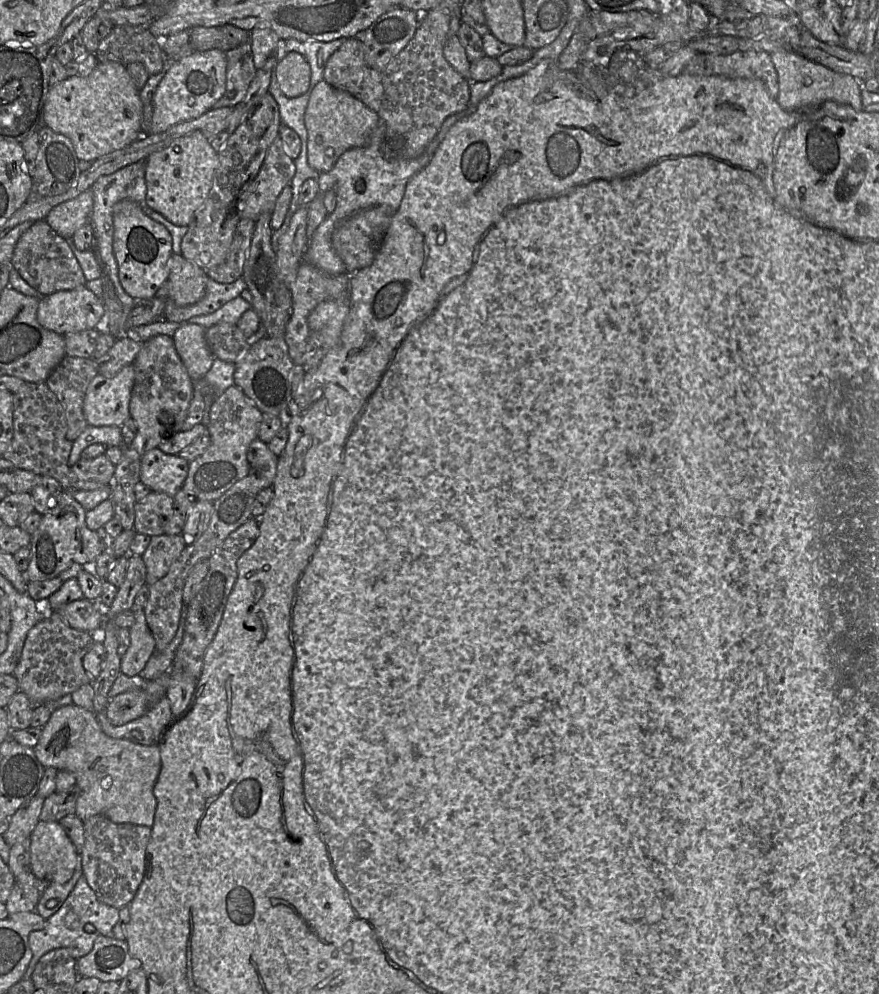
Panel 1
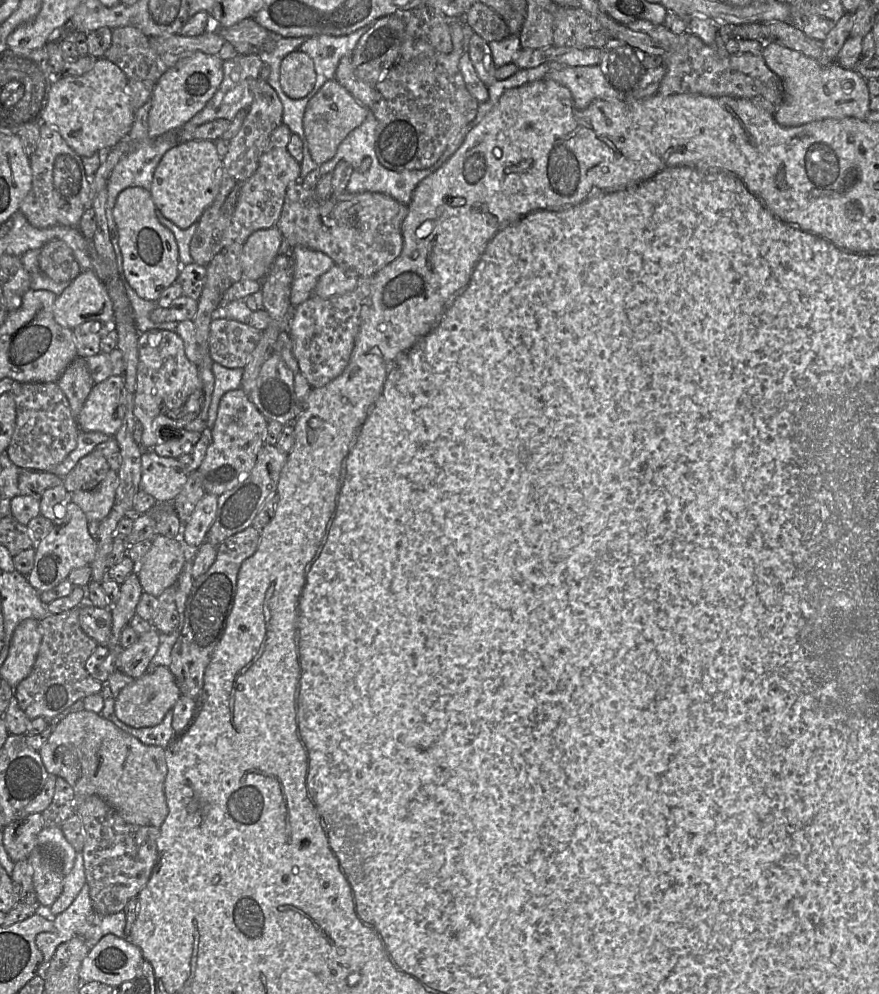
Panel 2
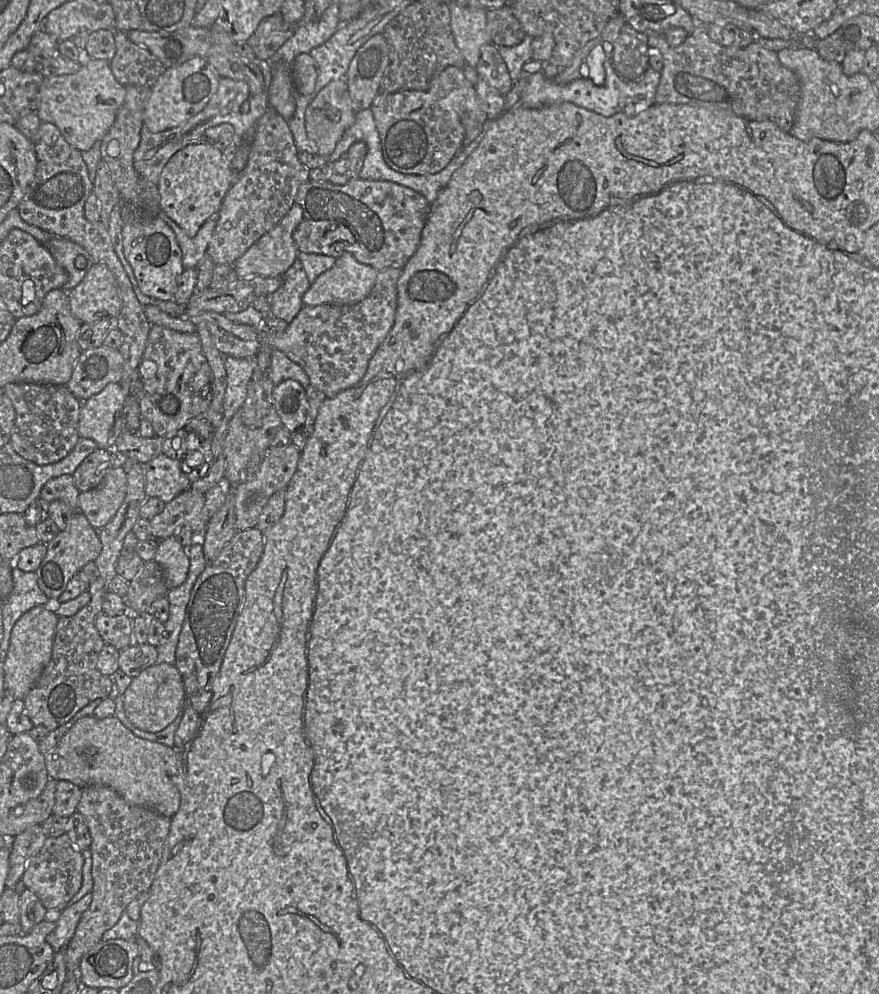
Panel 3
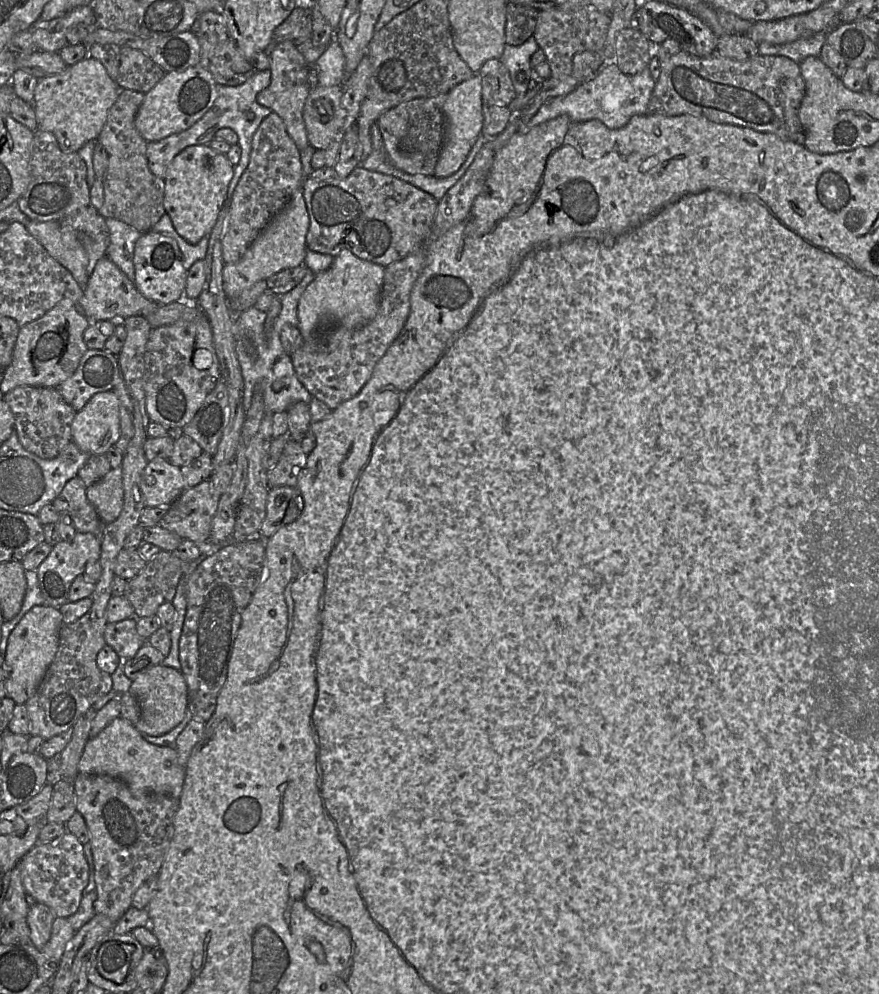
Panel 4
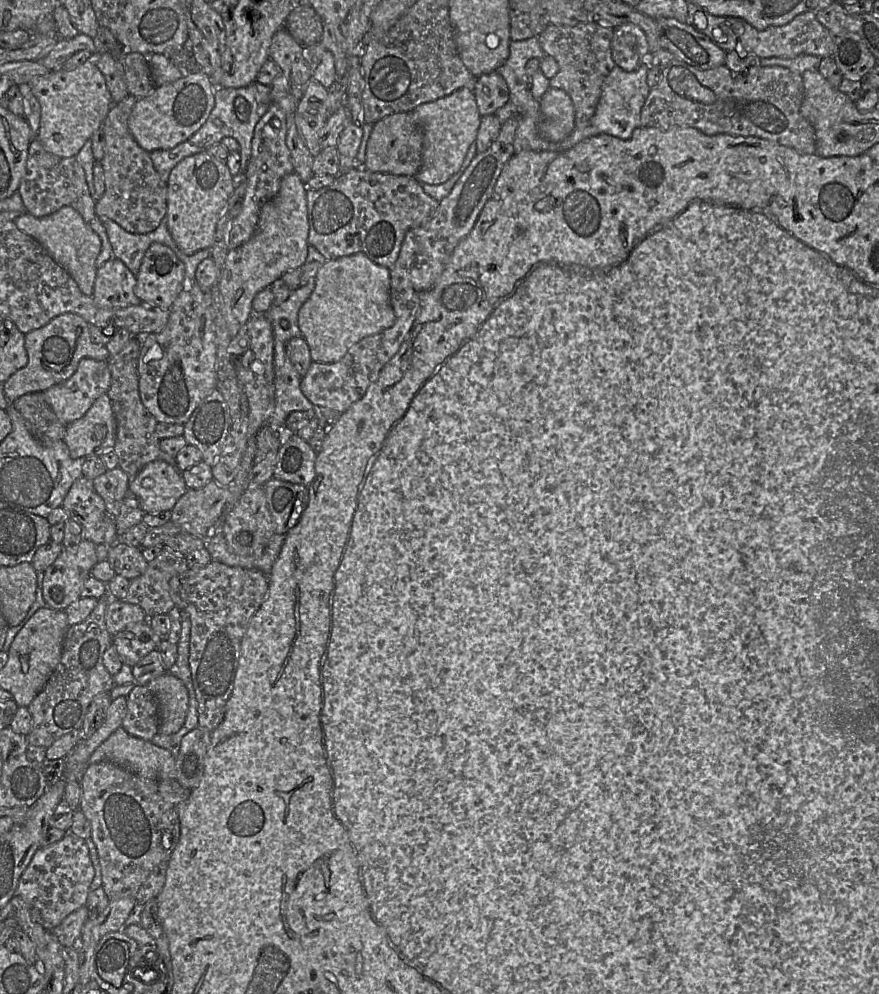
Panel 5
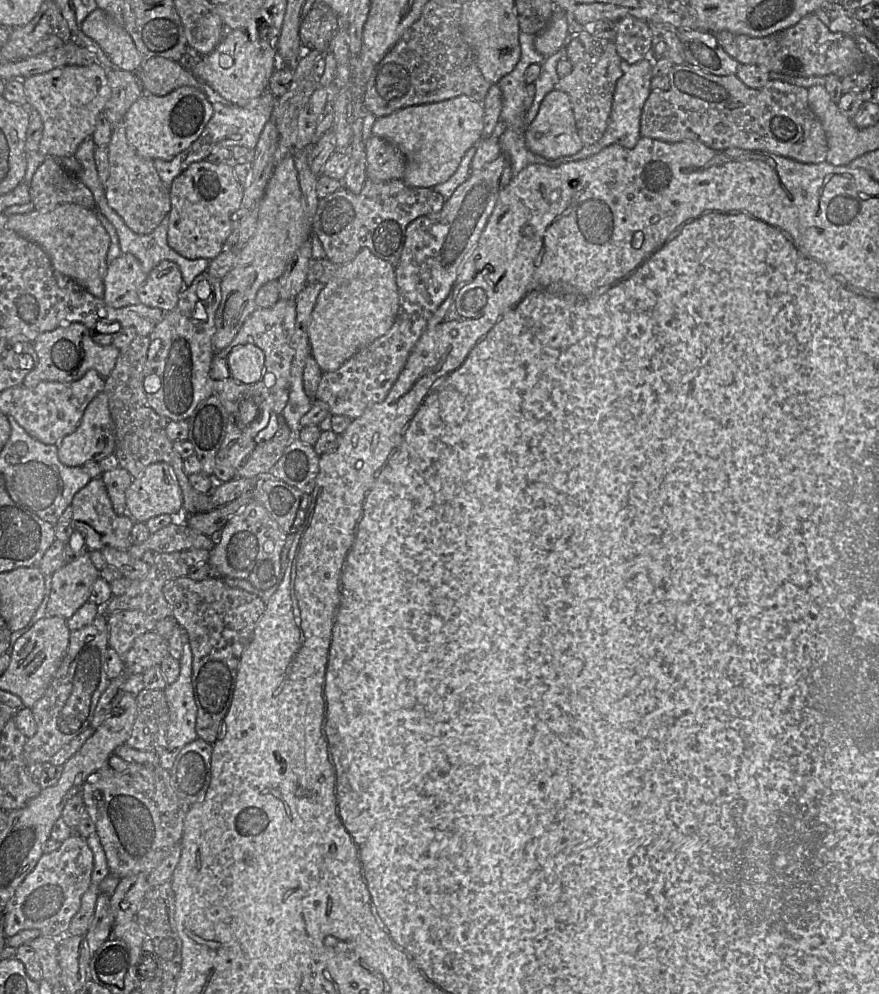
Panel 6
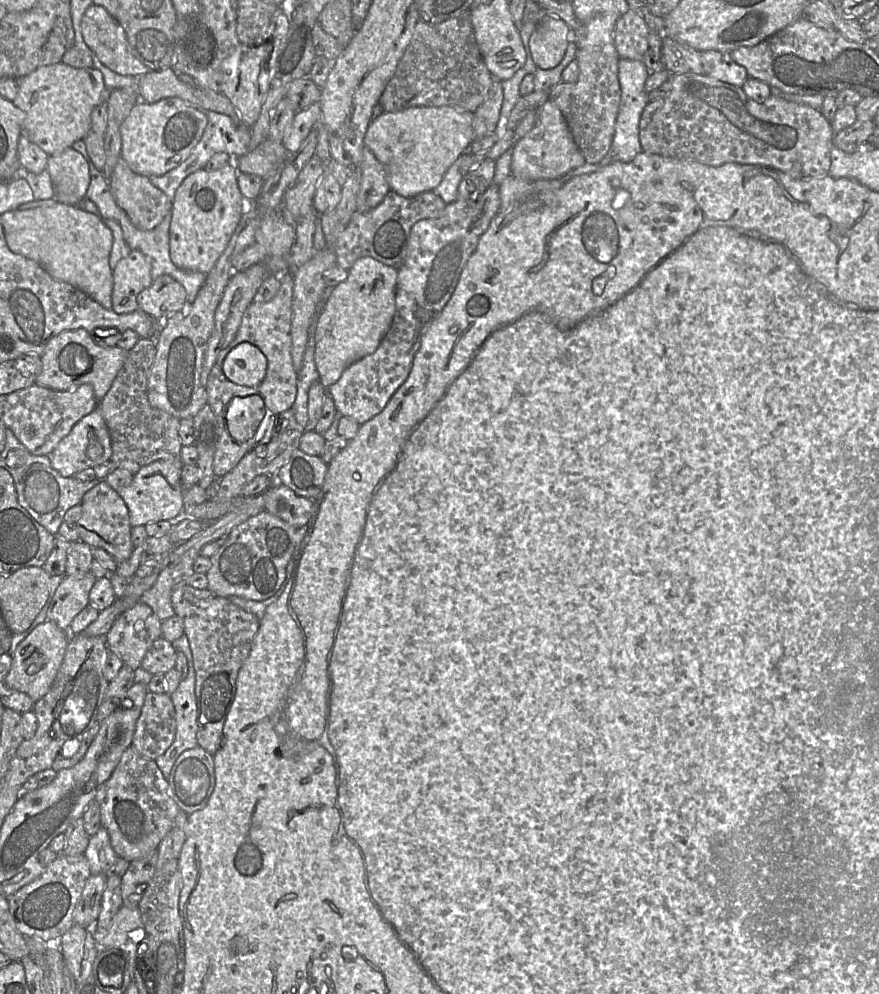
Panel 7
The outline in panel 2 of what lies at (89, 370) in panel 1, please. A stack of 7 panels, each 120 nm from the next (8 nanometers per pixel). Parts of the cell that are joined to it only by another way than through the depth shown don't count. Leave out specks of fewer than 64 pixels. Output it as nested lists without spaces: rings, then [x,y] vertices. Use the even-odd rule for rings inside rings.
[[[76,357],[56,383],[67,398],[73,418],[77,420],[94,385],[85,358]]]

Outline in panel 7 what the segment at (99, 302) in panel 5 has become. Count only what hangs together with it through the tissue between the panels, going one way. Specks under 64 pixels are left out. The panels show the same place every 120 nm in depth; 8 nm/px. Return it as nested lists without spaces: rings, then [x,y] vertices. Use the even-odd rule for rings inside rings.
[[[132,250],[112,270],[112,309],[126,314],[138,309],[137,295],[152,282],[151,264],[139,250]]]

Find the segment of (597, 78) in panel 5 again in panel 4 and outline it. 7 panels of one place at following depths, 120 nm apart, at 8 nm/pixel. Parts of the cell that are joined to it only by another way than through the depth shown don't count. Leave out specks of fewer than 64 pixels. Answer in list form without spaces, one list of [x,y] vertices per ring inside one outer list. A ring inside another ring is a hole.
[[[580,7],[573,11],[540,11],[533,37],[546,55],[552,77],[560,79],[571,75],[573,57],[577,53],[603,50],[610,22],[609,14],[593,7]]]

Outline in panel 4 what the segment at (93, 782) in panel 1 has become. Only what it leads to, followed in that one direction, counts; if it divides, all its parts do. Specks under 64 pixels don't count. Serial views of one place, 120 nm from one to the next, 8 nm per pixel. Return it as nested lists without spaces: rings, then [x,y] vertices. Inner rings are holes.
[[[121,717],[113,719],[96,737],[87,741],[78,764],[78,771],[80,774],[108,775],[118,779],[127,785],[135,798],[156,793],[179,799],[185,779],[185,768],[180,765],[175,749],[149,743],[133,724]]]

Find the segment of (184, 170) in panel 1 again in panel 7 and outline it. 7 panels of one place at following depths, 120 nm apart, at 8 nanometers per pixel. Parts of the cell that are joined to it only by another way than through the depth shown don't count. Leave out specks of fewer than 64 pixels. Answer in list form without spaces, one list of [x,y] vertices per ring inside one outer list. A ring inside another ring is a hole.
[[[234,163],[213,171],[200,169],[186,177],[177,189],[169,230],[170,258],[177,268],[207,275],[224,253],[247,201],[238,187],[238,173]]]

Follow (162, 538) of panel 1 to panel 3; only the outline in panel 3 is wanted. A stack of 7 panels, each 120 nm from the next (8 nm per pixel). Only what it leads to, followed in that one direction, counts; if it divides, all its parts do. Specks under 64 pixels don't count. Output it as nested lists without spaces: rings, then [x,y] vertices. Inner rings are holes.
[[[173,536],[157,543],[153,560],[163,569],[169,590],[180,586],[187,578],[189,569],[187,551],[188,548],[182,547]]]

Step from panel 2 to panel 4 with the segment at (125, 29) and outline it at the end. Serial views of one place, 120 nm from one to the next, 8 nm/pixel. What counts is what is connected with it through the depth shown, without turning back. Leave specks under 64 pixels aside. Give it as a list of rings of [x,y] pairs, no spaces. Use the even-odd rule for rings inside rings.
[[[121,47],[120,66],[116,83],[121,89],[146,94],[165,75],[165,71],[142,51]]]

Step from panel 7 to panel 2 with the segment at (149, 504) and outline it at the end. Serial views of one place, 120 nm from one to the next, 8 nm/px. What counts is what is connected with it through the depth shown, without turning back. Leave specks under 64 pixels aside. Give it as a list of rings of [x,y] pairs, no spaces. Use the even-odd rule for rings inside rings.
[[[153,449],[143,450],[140,490],[152,495],[158,503],[173,503],[188,477],[178,459],[161,457]]]

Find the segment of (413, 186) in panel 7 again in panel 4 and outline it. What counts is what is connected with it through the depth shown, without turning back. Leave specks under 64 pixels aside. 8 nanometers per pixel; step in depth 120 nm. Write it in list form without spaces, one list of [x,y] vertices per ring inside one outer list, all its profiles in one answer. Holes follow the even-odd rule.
[[[478,74],[455,86],[448,94],[442,110],[445,118],[444,143],[433,176],[445,178],[454,174],[467,158],[483,127],[482,85]]]

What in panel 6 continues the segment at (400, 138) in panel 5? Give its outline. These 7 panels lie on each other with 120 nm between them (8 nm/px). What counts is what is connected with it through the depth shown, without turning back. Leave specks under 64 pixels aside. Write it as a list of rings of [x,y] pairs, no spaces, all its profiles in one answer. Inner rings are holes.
[[[371,134],[365,142],[366,177],[373,182],[403,179],[406,159],[386,140]]]

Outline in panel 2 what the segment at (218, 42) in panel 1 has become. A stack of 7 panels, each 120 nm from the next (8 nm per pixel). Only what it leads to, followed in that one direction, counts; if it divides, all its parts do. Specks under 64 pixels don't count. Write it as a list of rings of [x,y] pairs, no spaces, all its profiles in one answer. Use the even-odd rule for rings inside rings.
[[[253,17],[243,19],[230,27],[219,27],[217,32],[231,43],[239,54],[260,55],[263,44],[271,35]]]

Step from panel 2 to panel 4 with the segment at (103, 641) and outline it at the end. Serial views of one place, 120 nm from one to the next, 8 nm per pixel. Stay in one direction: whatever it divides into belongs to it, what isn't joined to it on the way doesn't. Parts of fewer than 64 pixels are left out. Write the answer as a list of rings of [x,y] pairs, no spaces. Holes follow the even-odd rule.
[[[132,617],[106,625],[104,633],[106,645],[110,646],[123,661],[133,658],[147,642],[137,632],[137,619]]]

